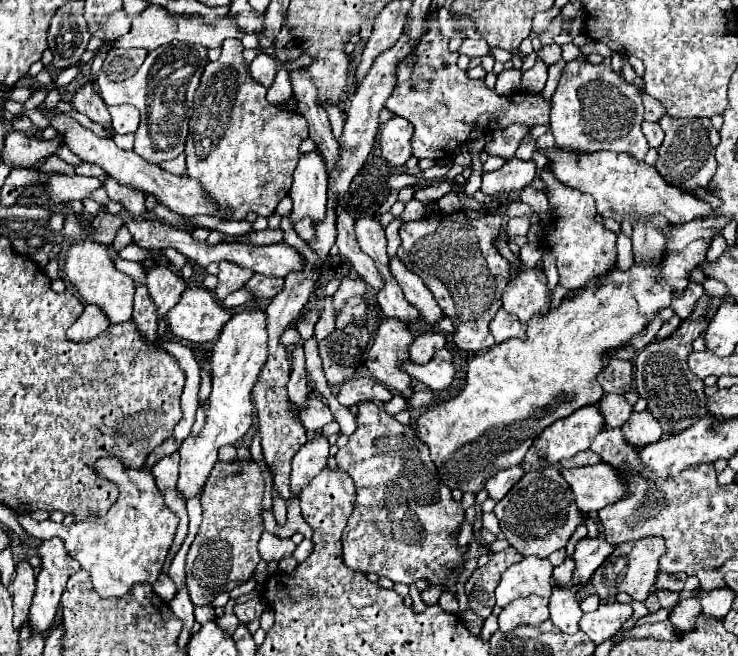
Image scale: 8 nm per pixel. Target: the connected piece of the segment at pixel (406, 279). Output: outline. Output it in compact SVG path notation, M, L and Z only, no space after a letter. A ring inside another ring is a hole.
M391 258L391 272L397 278L399 286L403 288L403 294L407 296L407 300L419 310L421 320L435 326L437 322L441 322L445 318L445 314L437 306L437 300L433 298L431 290L423 284L423 280L417 274L409 272L399 258Z

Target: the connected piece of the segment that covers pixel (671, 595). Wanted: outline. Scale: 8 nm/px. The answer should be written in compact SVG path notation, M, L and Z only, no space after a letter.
M660 590L655 593L659 603L662 608L666 609L668 613L671 613L671 610L676 604L676 601L679 600L681 592L671 592L668 590Z

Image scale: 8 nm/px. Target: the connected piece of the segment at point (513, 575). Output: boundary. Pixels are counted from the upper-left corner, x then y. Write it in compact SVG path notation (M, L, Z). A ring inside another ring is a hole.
M527 556L519 564L513 564L501 574L501 582L495 590L497 606L505 608L513 600L531 596L531 594L549 598L551 596L551 572L553 572L553 566L547 558Z

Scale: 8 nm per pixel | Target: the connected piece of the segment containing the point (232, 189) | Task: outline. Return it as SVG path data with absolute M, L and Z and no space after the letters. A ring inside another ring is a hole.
M225 40L221 58L217 62L209 62L203 72L201 86L195 94L193 116L189 122L189 136L185 144L187 174L201 182L205 194L219 208L231 208L231 218L245 220L249 210L255 212L257 216L269 218L275 212L277 204L291 190L293 170L299 158L303 156L299 146L305 138L309 138L307 120L299 112L285 112L267 102L265 86L261 86L249 76L241 52L243 52L241 40Z

